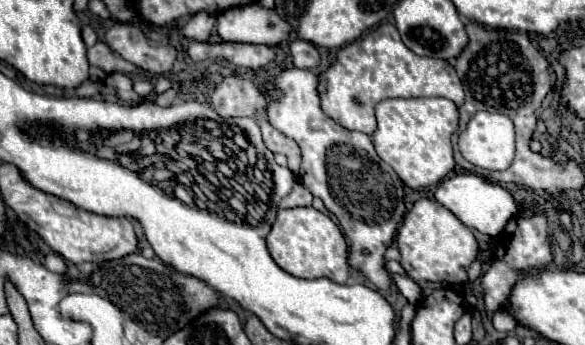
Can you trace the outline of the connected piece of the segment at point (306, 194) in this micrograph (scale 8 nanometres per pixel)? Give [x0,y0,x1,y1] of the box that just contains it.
[279,183,313,209]

